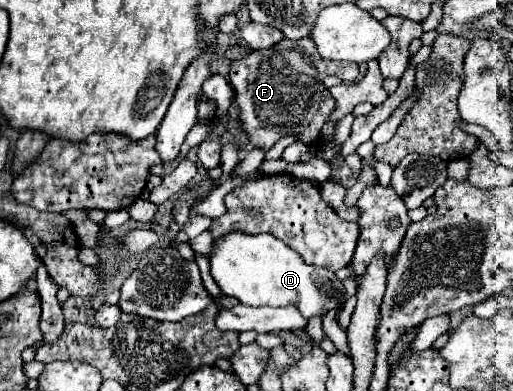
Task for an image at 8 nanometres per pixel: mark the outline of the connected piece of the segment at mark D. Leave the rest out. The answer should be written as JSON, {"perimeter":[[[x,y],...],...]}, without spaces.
{"perimeter":[[[229,231],[213,241],[209,255],[211,275],[223,295],[237,297],[243,305],[297,305],[303,317],[327,313],[335,305],[343,305],[343,285],[333,271],[307,265],[299,253],[289,249],[281,239],[269,233],[247,235],[245,231]]]}

